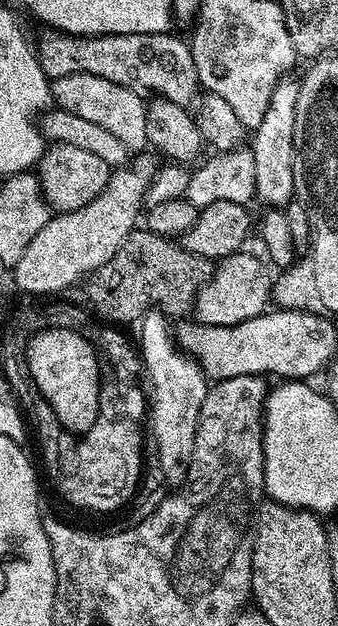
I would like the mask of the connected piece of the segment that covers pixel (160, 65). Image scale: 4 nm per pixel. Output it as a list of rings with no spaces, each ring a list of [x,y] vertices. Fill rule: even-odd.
[[[52,28],[44,29],[43,32],[44,34],[37,38],[37,49],[39,63],[47,73],[48,79],[54,80],[70,74],[92,74],[101,76],[105,80],[113,80],[113,84],[121,84],[121,88],[129,88],[134,94],[158,96],[164,102],[172,102],[186,108],[192,105],[191,101],[194,103],[200,97],[201,87],[197,68],[193,64],[191,47],[184,39],[182,42],[181,39],[174,38],[174,33],[133,32],[132,34],[101,34],[93,38],[78,38],[76,34],[63,34]]]

